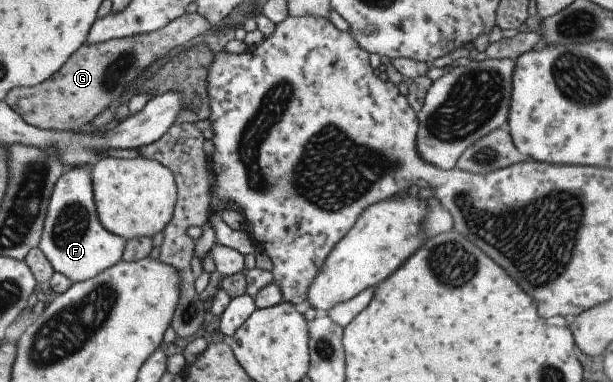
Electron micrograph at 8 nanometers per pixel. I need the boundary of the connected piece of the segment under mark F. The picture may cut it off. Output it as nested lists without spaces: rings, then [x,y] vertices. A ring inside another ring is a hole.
[[[89,167],[66,169],[53,184],[38,248],[55,272],[72,282],[96,276],[122,259],[124,237],[109,233],[96,216]]]

